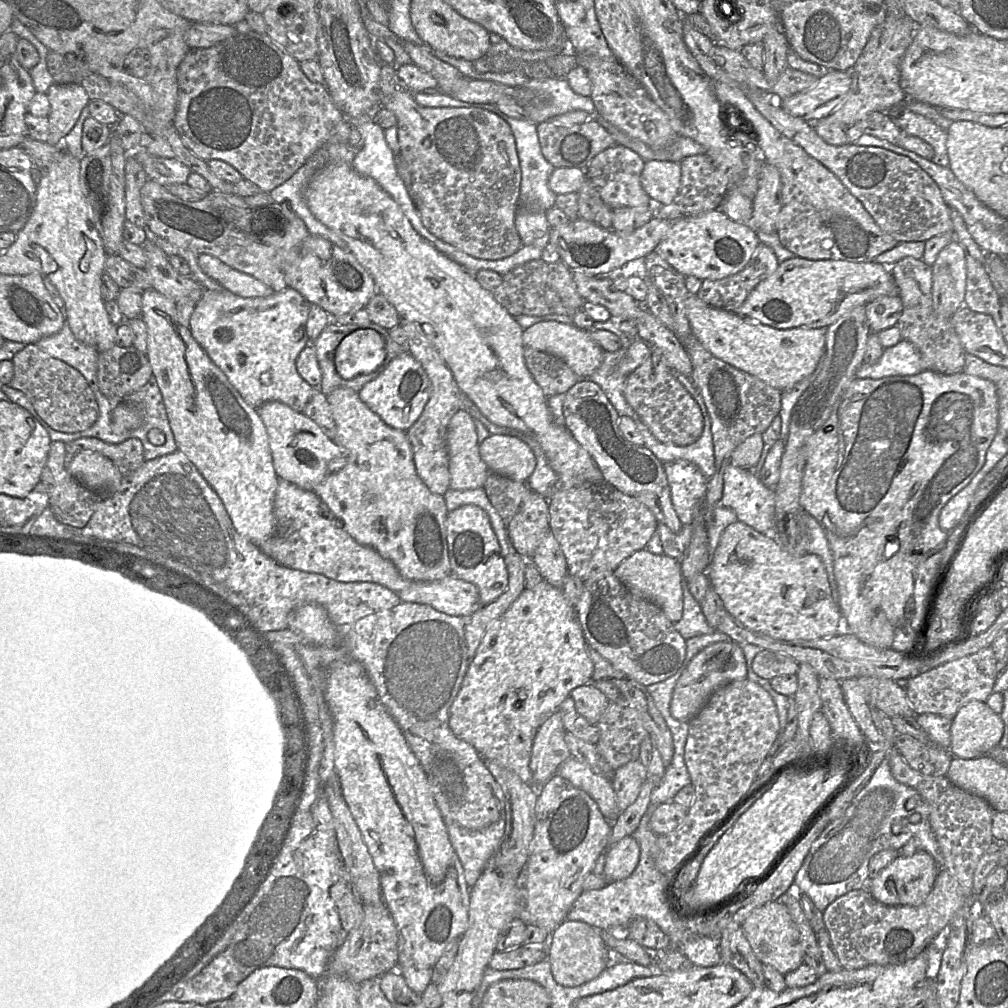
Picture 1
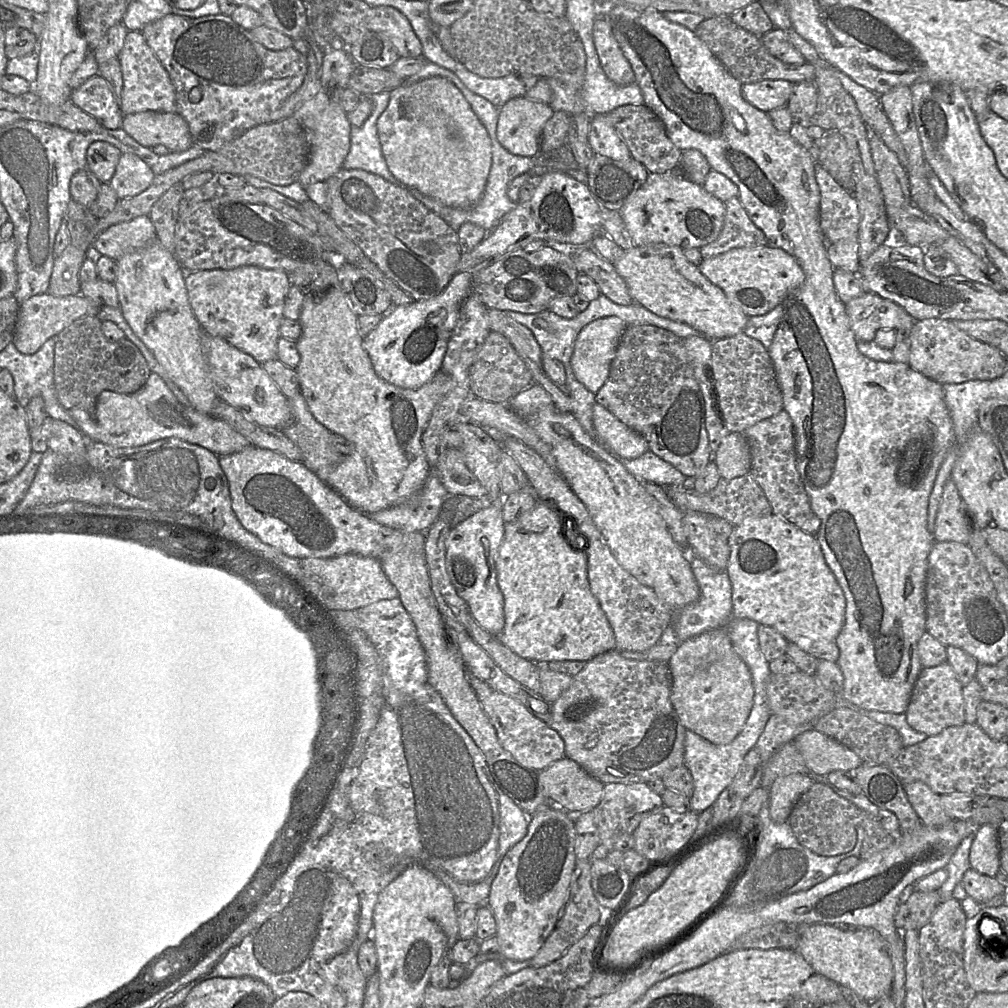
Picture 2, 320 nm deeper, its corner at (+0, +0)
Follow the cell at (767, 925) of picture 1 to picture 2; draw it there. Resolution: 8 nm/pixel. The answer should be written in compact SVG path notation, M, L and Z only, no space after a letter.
M824 923L807 925L795 950L820 975L853 990L868 1002L889 996L893 968L886 942L873 929L842 927Z

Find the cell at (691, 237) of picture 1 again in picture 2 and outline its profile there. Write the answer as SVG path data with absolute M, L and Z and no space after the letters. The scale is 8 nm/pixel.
M682 172L649 173L646 182L627 199L619 211L635 246L663 243L681 249L700 249L716 240L723 228L725 213L723 201L708 193L702 185L691 182Z

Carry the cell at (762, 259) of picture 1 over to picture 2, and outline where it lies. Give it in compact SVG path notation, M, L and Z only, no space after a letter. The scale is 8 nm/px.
M738 196L724 203L726 213L723 228L716 240L699 249L702 259L717 256L732 248L768 245L764 232L749 218Z

